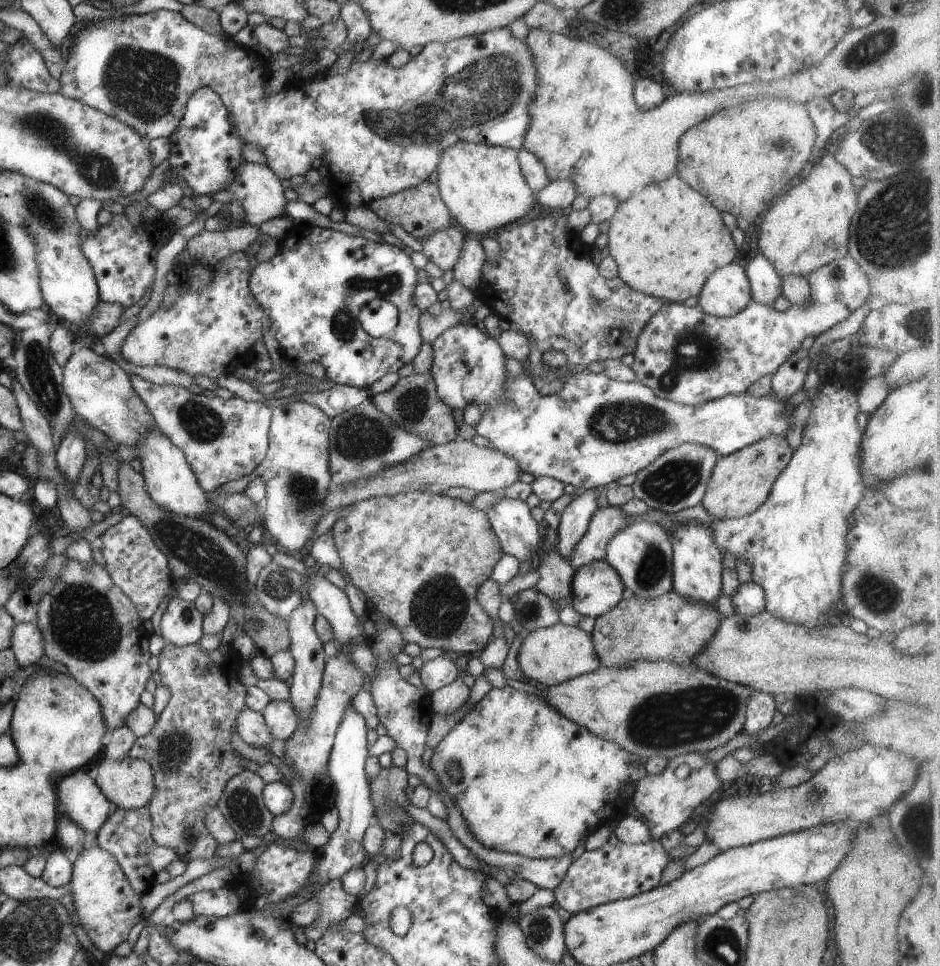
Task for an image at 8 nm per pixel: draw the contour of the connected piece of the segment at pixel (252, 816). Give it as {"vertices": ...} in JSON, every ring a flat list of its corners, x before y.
{"vertices":[[248,770,226,783,216,807,238,836,263,837,271,830,274,816,264,802,265,786,258,773]]}

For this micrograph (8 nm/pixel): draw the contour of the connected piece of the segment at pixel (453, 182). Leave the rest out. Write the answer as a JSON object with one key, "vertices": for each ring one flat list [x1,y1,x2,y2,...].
{"vertices":[[462,141,441,154,437,185,455,224,467,234,492,236,532,210,537,195,523,177,518,153,518,149]]}

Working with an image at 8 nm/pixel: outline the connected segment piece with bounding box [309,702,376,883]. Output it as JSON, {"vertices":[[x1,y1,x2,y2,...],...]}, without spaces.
{"vertices":[[348,703,343,721,335,734,333,747,328,761,328,774,334,782,337,799,334,805,339,812,339,826,331,833,331,837,319,852,310,883,326,883,341,876,354,867,362,867,369,859,363,845,366,829,375,822,375,806,372,802,371,790,365,773,366,723,363,716,357,713]]}

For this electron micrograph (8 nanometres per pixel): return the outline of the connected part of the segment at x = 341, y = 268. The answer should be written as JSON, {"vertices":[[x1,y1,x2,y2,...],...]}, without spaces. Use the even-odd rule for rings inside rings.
{"vertices":[[306,224,294,226,278,248,276,256,256,266,249,278,249,289,272,321,271,332,279,342,284,360,292,367,320,362,332,383,368,389,386,373,398,372,404,364,413,362,423,340,419,325,422,312,414,300,418,269,412,265,410,253,386,242,371,242,364,237],[374,299,391,302,399,310,397,325,386,336,370,336,358,320,362,305]]}

